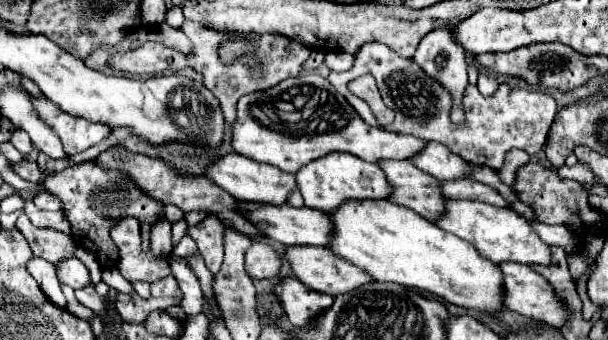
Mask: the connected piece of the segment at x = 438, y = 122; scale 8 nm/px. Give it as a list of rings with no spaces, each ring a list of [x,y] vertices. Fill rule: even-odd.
[[[370,42],[366,44],[366,48],[358,50],[354,66],[348,72],[332,72],[332,86],[340,94],[344,94],[350,106],[354,106],[354,110],[370,126],[378,126],[370,108],[364,100],[350,94],[346,88],[350,80],[364,74],[372,74],[376,78],[384,104],[396,112],[396,120],[390,124],[392,132],[442,142],[446,148],[450,148],[450,152],[460,154],[460,158],[464,158],[466,162],[476,166],[488,166],[492,170],[498,170],[502,166],[504,154],[512,148],[536,154],[544,146],[550,124],[556,116],[556,102],[550,94],[528,92],[522,88],[510,88],[502,84],[492,98],[484,98],[476,86],[468,86],[464,98],[466,124],[452,124],[448,118],[450,94],[436,80],[428,78],[414,60],[404,60],[388,46],[378,46],[376,42]]]

